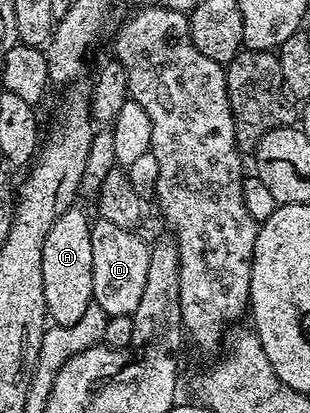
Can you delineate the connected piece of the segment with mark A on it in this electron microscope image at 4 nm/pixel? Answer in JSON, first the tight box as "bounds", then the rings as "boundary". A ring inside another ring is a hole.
{"bounds":[43,205,93,327],"boundary":[[[74,205],[67,209],[67,213],[63,213],[63,217],[59,217],[59,221],[55,221],[55,225],[51,225],[51,233],[47,233],[47,241],[43,241],[43,297],[45,298],[45,310],[48,318],[52,320],[58,327],[66,327],[67,325],[75,325],[75,321],[79,321],[79,317],[83,317],[83,313],[87,313],[90,303],[93,302],[93,266],[91,265],[91,219],[88,219],[83,212],[80,211],[80,206]]]}

